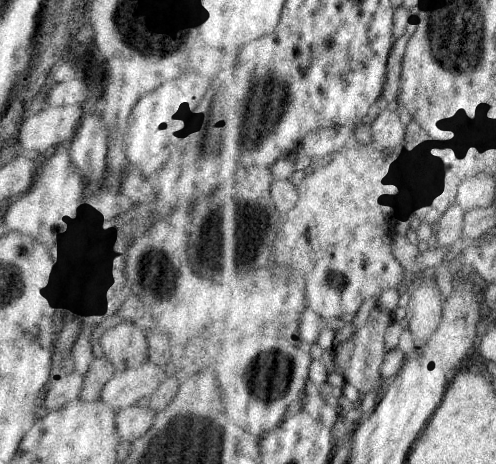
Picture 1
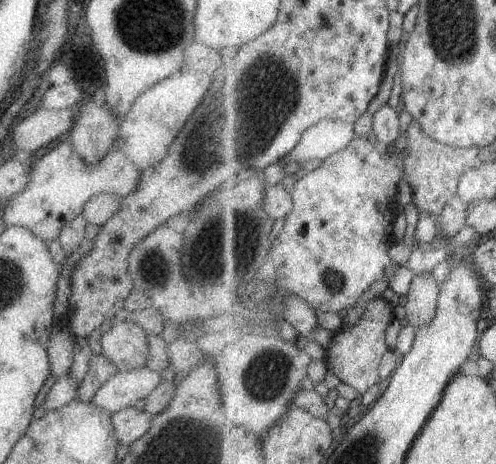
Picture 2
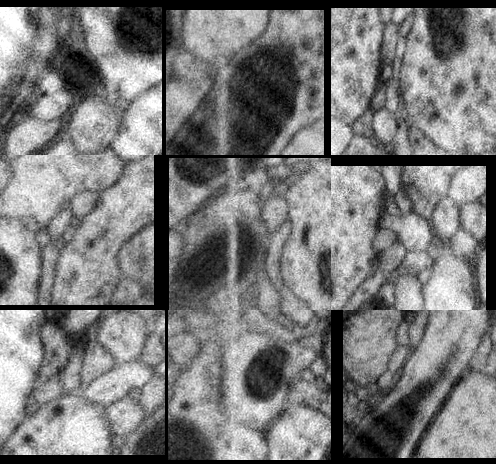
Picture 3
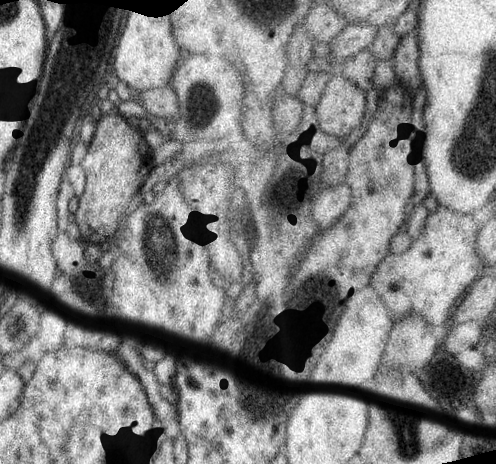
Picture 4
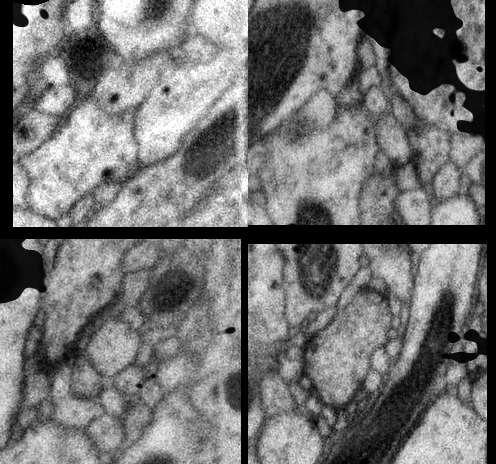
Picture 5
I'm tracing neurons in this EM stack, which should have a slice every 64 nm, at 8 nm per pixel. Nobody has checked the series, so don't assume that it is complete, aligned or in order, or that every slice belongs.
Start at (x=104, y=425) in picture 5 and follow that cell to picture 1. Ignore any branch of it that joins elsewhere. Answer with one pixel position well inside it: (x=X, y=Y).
(x=131, y=422)

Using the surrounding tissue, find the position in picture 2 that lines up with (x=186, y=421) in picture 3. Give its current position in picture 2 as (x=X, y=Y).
(x=183, y=425)

